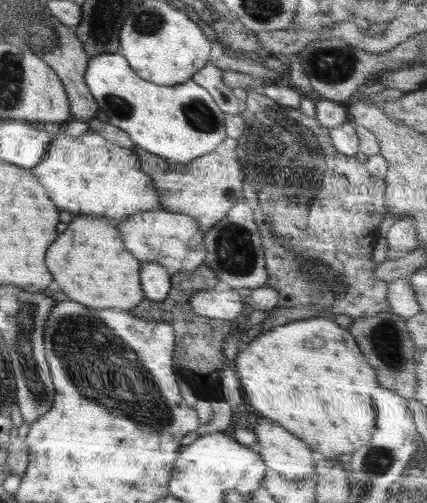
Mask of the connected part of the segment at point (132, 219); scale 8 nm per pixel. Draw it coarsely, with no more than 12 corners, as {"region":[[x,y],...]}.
{"region":[[164,209],[115,223],[124,247],[169,273],[206,259],[198,223]]}

